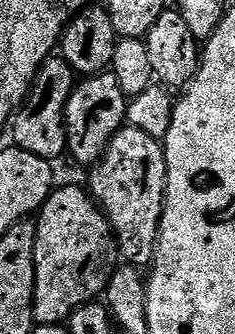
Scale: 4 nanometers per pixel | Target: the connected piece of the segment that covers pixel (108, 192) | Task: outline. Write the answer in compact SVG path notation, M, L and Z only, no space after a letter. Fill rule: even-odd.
M124 125L115 133L103 161L94 167L93 173L90 189L111 223L122 261L138 268L150 267L155 261L155 247L159 245L163 201L167 195L167 151L164 143L146 135L141 128Z

